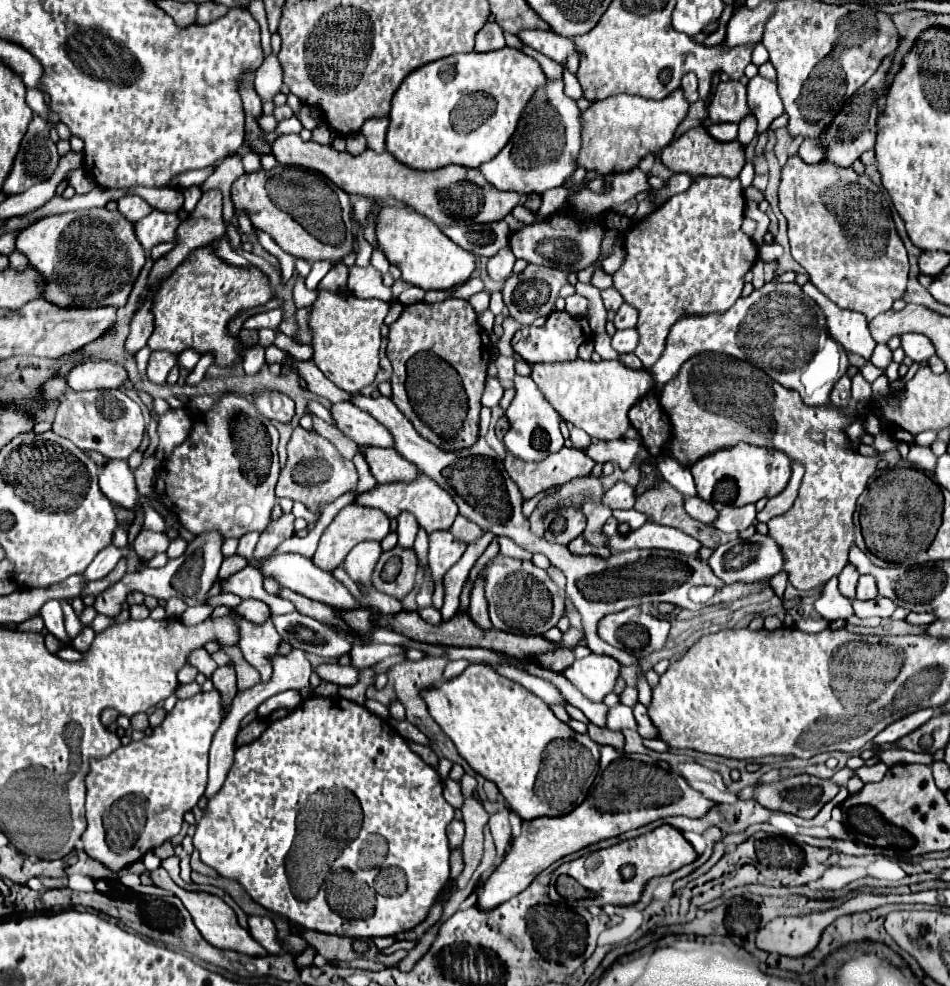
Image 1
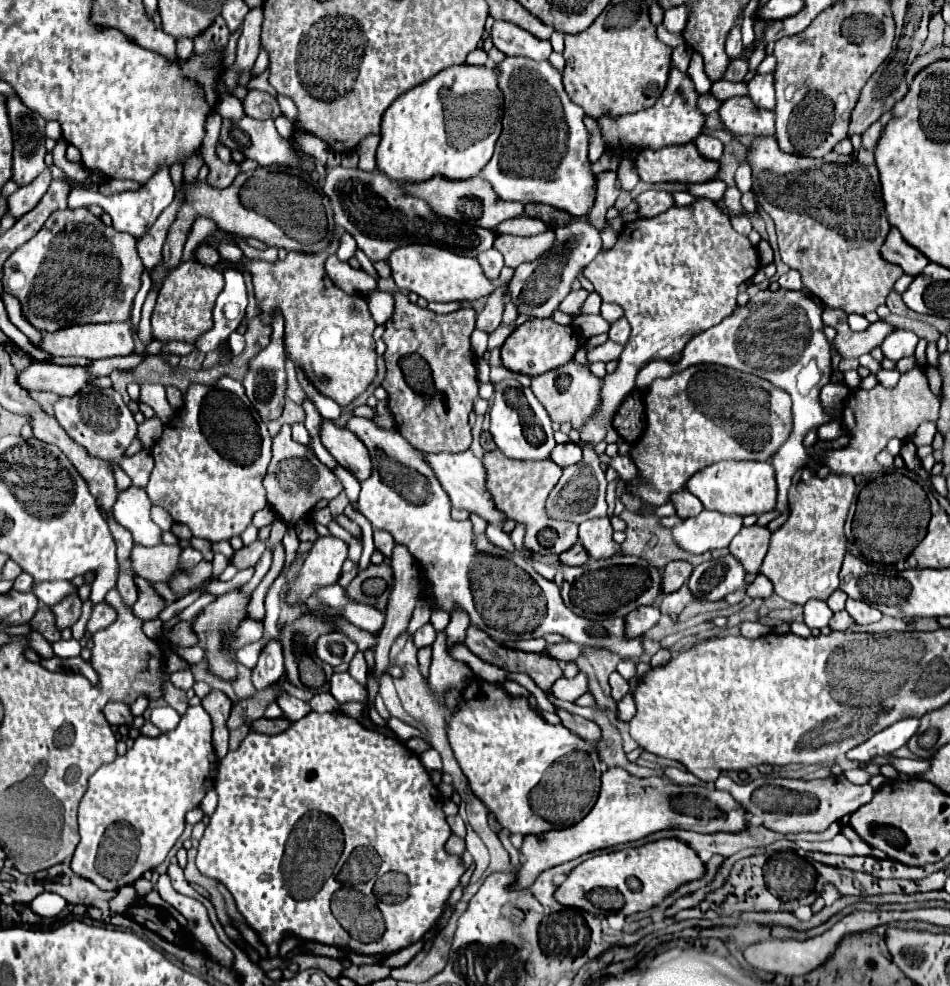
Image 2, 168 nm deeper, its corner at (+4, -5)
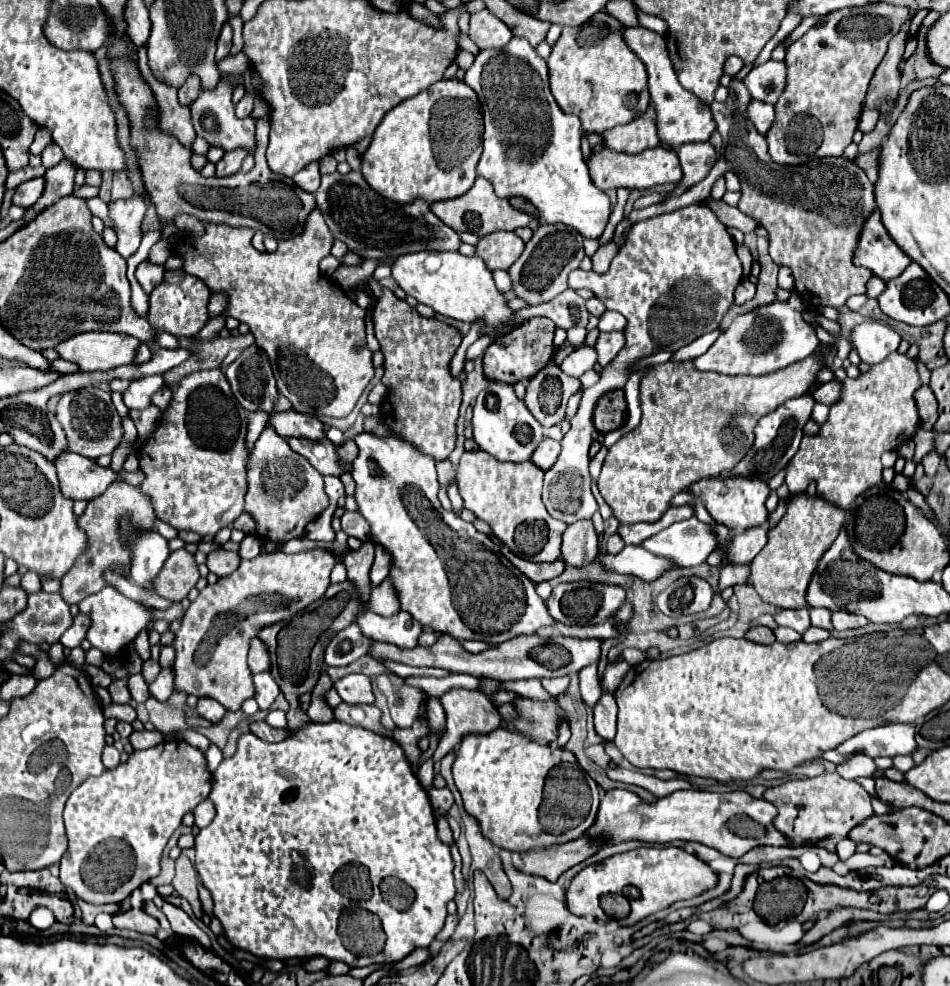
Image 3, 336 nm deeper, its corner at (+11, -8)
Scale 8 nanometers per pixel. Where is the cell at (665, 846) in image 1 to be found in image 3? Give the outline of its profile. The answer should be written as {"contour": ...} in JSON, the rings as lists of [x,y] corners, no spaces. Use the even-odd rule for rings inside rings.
{"contour":[[[641,847],[629,853],[607,857],[599,865],[589,865],[581,869],[569,883],[565,893],[565,903],[573,915],[597,917],[603,919],[599,907],[599,895],[619,893],[629,899],[631,913],[625,917],[623,925],[635,925],[637,921],[653,915],[679,899],[691,899],[705,889],[715,887],[717,875],[695,855],[679,847]]]}

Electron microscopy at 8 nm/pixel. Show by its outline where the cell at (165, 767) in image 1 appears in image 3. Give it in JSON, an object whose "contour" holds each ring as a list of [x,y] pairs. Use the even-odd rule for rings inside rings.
{"contour":[[[163,741],[155,747],[133,751],[127,763],[119,763],[115,769],[105,769],[99,777],[85,779],[81,787],[69,795],[63,813],[69,849],[59,863],[61,883],[73,889],[87,903],[121,903],[133,889],[141,887],[141,883],[159,875],[161,853],[169,837],[181,825],[183,815],[209,797],[211,781],[213,775],[207,769],[203,751],[185,741]]]}

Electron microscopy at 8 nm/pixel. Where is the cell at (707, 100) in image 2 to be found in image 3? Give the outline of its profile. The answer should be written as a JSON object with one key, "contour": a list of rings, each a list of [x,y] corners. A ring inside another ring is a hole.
{"contour":[[[731,81],[729,89],[731,89],[731,93],[729,93],[729,99],[725,103],[717,103],[717,101],[711,103],[711,113],[713,113],[713,119],[717,123],[717,131],[723,137],[721,157],[713,165],[713,171],[701,183],[697,183],[695,187],[689,187],[687,191],[683,191],[675,199],[669,199],[661,205],[651,205],[647,209],[632,210],[628,215],[629,220],[633,224],[637,221],[643,221],[647,217],[655,217],[659,213],[669,213],[669,211],[693,205],[693,203],[703,203],[703,199],[709,195],[713,183],[721,175],[725,175],[727,171],[733,171],[741,181],[739,209],[745,215],[759,221],[767,229],[771,259],[777,265],[789,267],[793,271],[795,293],[803,299],[803,303],[807,307],[829,305],[829,307],[839,309],[847,303],[849,297],[865,295],[867,293],[867,281],[873,275],[865,267],[857,267],[853,263],[853,255],[855,255],[855,247],[859,243],[859,235],[863,231],[863,223],[877,209],[869,177],[865,175],[865,171],[859,165],[855,165],[855,161],[849,161],[843,157],[825,157],[825,159],[809,161],[805,165],[795,165],[795,167],[783,167],[779,163],[773,163],[771,155],[767,153],[765,137],[761,133],[757,133],[757,129],[751,125],[751,121],[747,121],[747,115],[745,115],[745,107],[751,101],[749,91],[745,89],[745,85],[741,81]]]}

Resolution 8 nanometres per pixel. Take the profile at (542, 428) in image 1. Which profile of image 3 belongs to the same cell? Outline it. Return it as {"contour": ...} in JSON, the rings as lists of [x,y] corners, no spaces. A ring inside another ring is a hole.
{"contour":[[[491,381],[487,389],[483,389],[473,405],[473,439],[477,441],[477,445],[491,453],[495,459],[501,461],[527,461],[531,459],[535,447],[539,447],[539,443],[543,441],[543,427],[541,423],[535,421],[535,417],[529,413],[529,409],[525,407],[525,403],[515,395],[513,387],[507,383],[499,383],[499,381]]]}

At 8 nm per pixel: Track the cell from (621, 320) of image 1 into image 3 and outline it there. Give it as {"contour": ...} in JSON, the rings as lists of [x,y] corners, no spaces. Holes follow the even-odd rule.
{"contour":[[[611,331],[611,333],[601,333],[597,343],[595,343],[595,349],[597,349],[597,363],[601,367],[605,367],[625,345],[625,337],[621,331]]]}

